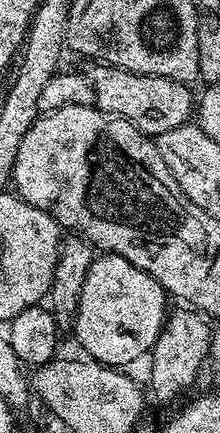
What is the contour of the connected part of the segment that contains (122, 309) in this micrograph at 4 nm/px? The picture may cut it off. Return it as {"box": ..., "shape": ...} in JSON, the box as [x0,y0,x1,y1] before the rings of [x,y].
{"box":[72,253,167,369],"shape":[[[101,253],[94,258],[91,269],[87,273],[87,281],[83,281],[72,330],[77,331],[77,339],[81,342],[82,349],[86,351],[84,354],[90,360],[109,367],[125,369],[128,368],[128,363],[135,362],[140,355],[148,356],[152,352],[161,333],[161,327],[165,324],[167,314],[165,299],[167,300],[167,293],[157,284],[155,277],[131,265],[131,261],[123,257]]]}

